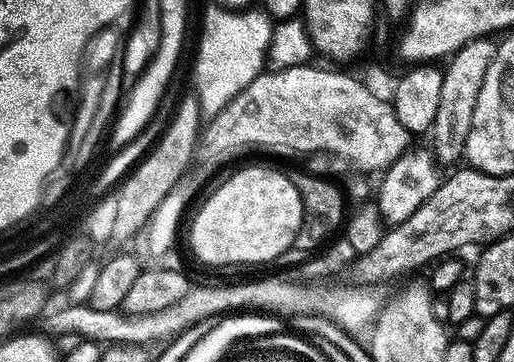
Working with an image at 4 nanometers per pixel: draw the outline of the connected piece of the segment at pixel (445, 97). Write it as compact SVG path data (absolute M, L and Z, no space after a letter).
M492 38L466 42L447 61L448 68L443 69L444 77L442 78L442 95L438 98L438 114L434 114L434 122L430 129L430 136L433 136L432 145L434 154L439 161L457 160L464 155L466 138L470 134L470 126L474 122L474 106L478 106L478 94L482 91L482 84L486 82L486 70L490 70L490 62L494 62L496 57L497 41Z

